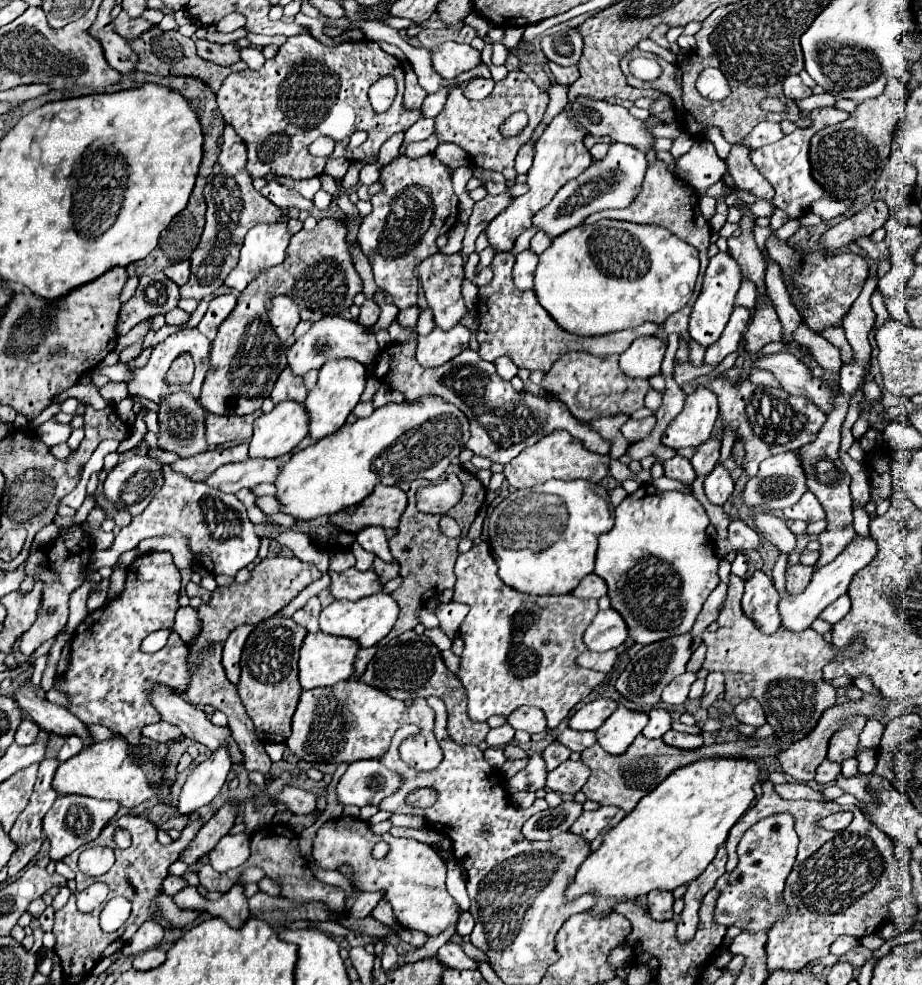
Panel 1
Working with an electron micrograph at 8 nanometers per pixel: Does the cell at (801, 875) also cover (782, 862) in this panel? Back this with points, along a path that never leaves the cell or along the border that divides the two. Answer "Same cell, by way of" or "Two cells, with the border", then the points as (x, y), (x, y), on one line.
Two cells, with the border (795, 825), (795, 831), (799, 836), (797, 858), (782, 894), (783, 901), (786, 901), (787, 904), (788, 913)

